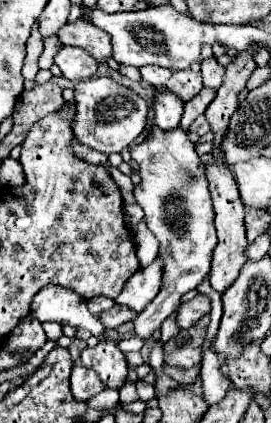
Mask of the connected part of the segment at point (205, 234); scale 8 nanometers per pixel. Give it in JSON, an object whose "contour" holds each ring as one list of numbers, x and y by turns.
{"contour":[[154,125,152,135,146,141,142,141,140,145,136,145,136,149,132,151,132,159,138,163,138,175,142,179,142,183,134,191,134,195,136,195,138,205,144,209,144,219,146,219,148,229,160,241,160,255,164,259,162,289,152,299,152,303,148,303,144,307,142,315,138,315,134,319,136,335,142,339,150,339,152,333,156,329,160,329,162,321,176,311,176,307,180,305,180,297,186,291,196,289,202,283,202,279,208,275,212,251,216,247,216,229,214,229,214,209,212,209,212,199,210,199,210,191,208,191,206,171,200,167,200,157,194,151,194,143,186,137,186,131,182,131,180,127,174,131,158,131,158,127]]}

